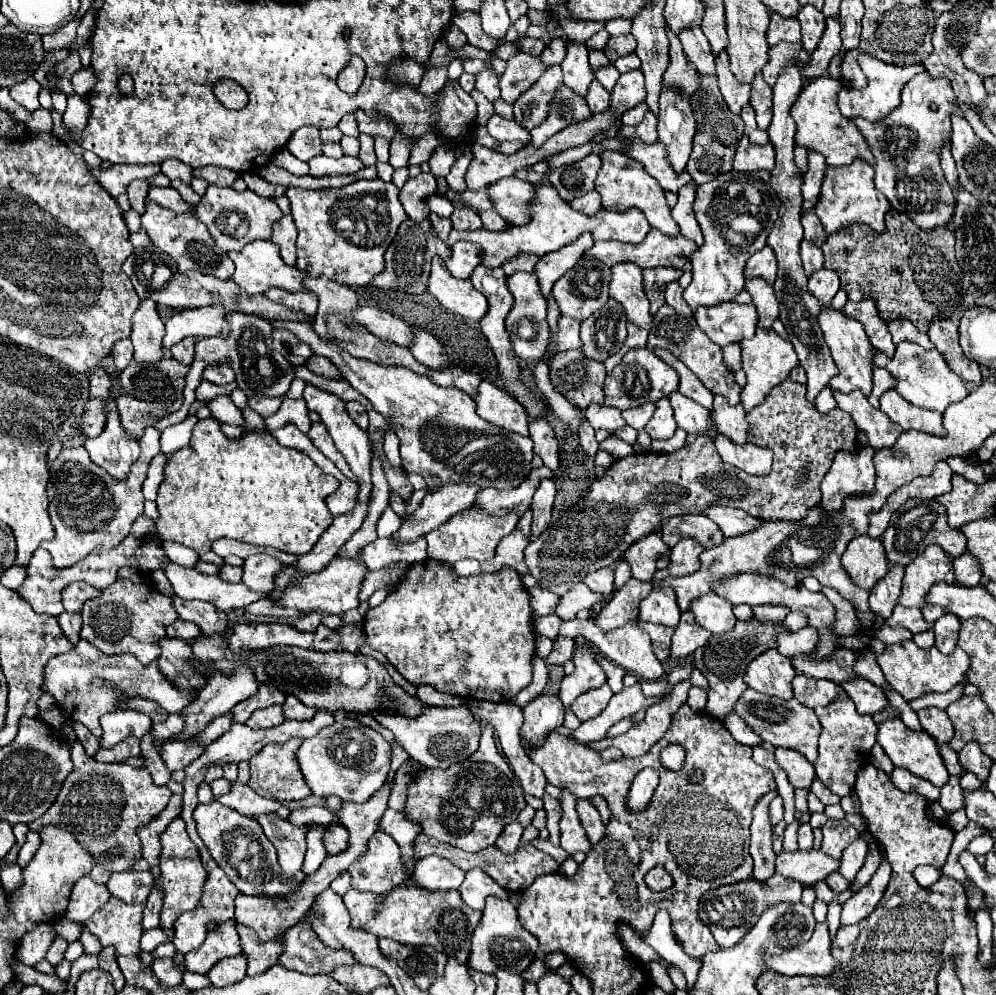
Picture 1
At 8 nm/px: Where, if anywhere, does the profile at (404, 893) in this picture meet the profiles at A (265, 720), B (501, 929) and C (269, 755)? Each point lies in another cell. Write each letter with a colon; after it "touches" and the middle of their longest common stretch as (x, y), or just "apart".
A: apart
B: touches (470, 937)
C: apart

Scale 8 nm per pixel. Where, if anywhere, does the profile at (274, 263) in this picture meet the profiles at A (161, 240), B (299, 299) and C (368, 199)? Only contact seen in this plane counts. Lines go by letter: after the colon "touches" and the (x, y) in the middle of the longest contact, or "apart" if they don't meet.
A: touches (233, 265)
B: touches (285, 290)
C: touches (301, 270)

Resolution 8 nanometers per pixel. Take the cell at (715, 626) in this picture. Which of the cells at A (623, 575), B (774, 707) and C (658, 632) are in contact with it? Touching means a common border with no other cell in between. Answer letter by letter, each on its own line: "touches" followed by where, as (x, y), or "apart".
A: apart
B: apart
C: apart

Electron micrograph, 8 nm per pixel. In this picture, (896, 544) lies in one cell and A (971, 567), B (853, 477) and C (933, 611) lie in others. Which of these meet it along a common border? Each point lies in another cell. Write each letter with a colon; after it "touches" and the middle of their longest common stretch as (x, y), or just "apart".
A: touches (958, 556)
B: apart
C: apart

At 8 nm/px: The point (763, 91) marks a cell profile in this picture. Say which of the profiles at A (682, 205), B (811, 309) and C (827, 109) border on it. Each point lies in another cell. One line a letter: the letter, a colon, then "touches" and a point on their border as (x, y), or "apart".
A: apart
B: touches (771, 108)
C: apart

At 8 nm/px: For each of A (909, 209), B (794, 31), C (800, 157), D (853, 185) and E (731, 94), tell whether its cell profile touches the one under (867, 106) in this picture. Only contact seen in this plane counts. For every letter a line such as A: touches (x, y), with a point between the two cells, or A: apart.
A: touches (895, 108)
B: apart
C: apart
D: apart
E: apart

